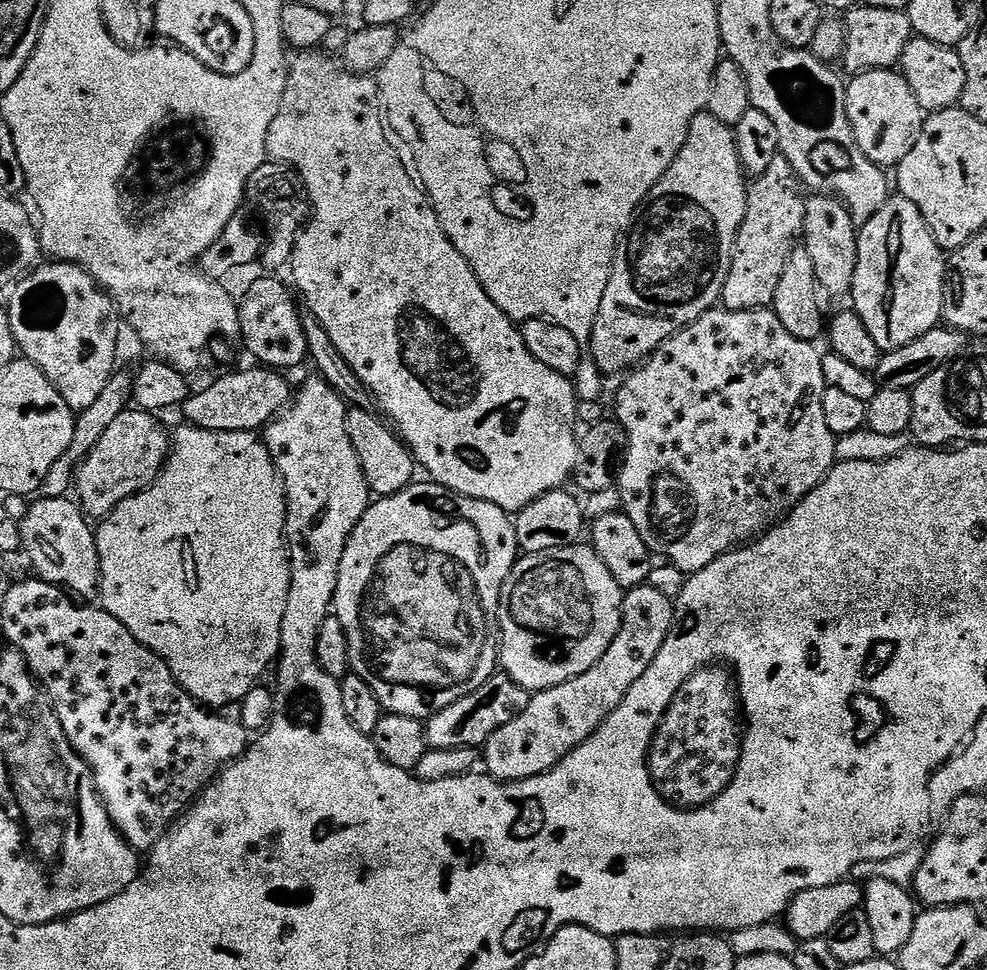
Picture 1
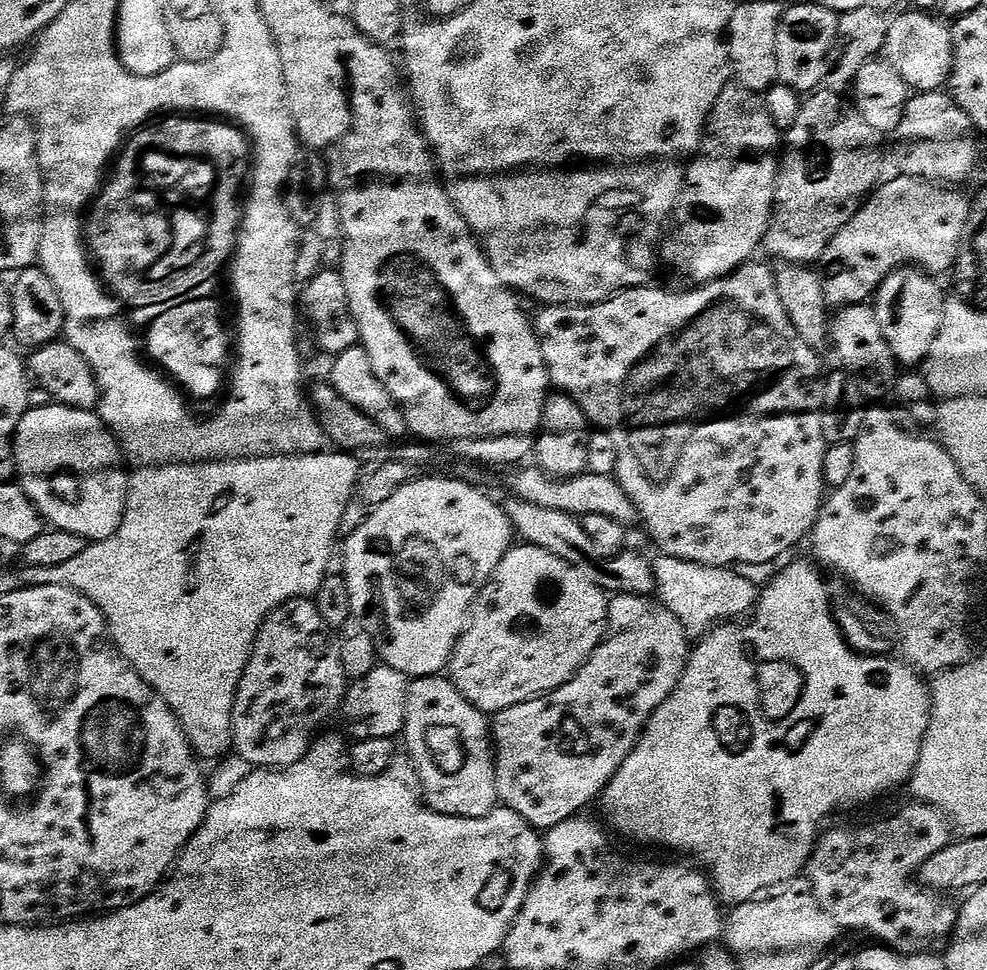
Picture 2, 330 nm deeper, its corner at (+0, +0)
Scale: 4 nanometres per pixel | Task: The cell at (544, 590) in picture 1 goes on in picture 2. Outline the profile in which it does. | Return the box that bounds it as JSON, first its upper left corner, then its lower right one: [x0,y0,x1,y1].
[450,543,609,714]

